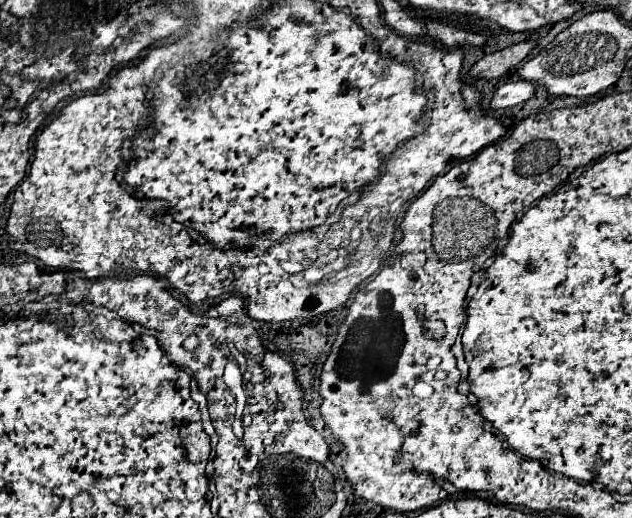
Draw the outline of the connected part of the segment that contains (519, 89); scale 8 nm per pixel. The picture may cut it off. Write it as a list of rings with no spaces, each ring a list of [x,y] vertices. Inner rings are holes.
[[[517,80],[517,82],[509,82],[503,84],[495,90],[493,100],[489,104],[491,110],[501,110],[501,108],[511,108],[515,104],[521,104],[525,100],[529,100],[535,94],[535,86],[531,82],[525,80]]]

